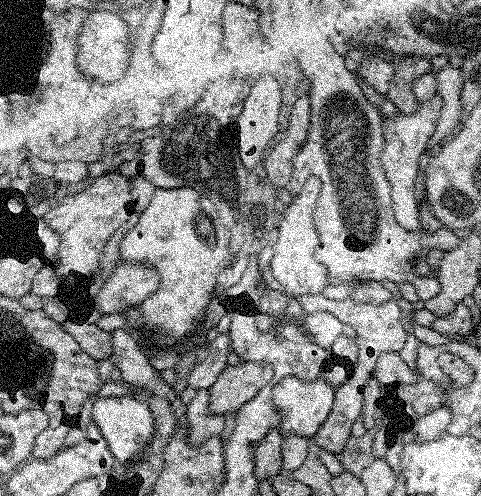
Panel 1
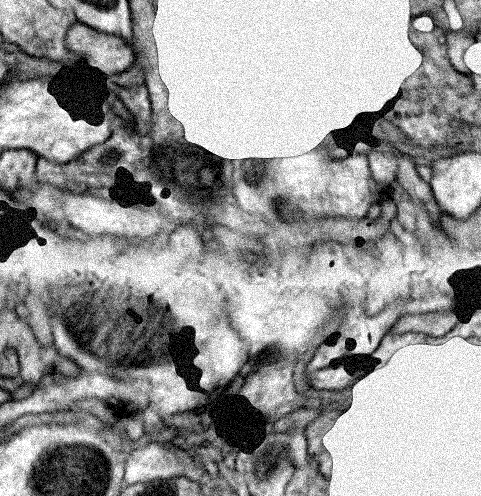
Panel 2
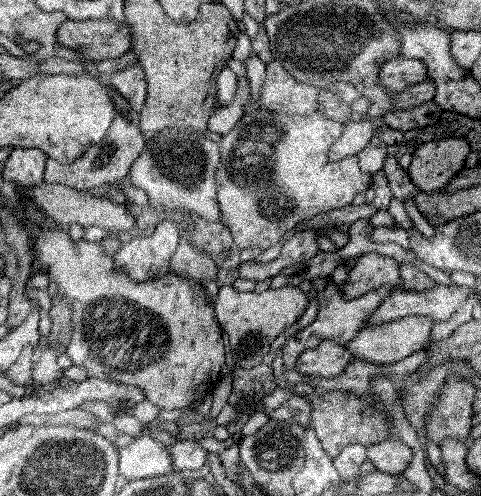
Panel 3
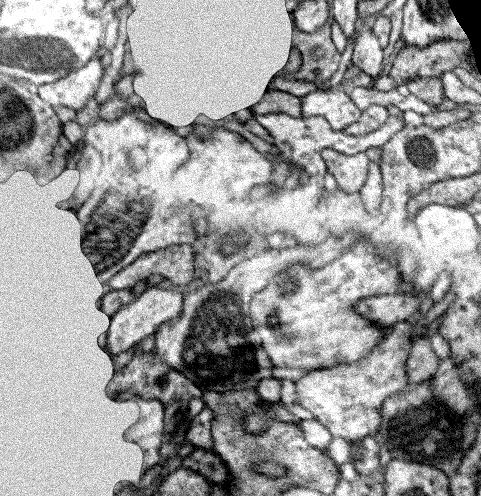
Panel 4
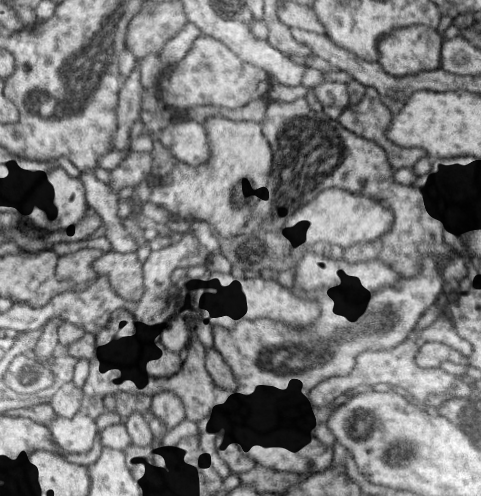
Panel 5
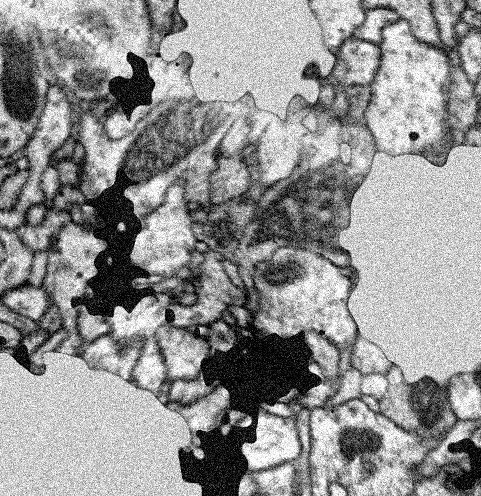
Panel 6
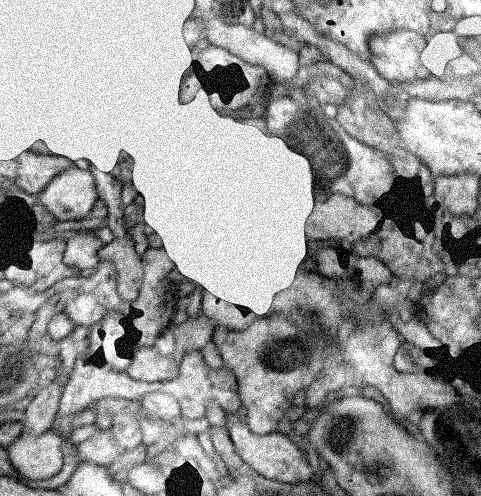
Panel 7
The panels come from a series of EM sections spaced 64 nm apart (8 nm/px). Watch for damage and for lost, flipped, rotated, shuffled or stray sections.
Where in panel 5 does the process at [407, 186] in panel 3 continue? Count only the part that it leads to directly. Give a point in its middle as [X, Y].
[130, 97]

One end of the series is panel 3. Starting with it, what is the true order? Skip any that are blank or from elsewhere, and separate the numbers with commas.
3, 2, 4, 6, 1, 5, 7

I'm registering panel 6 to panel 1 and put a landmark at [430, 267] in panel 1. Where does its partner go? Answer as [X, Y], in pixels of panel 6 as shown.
[68, 158]

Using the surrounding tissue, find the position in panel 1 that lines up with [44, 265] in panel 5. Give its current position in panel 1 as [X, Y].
[182, 461]

